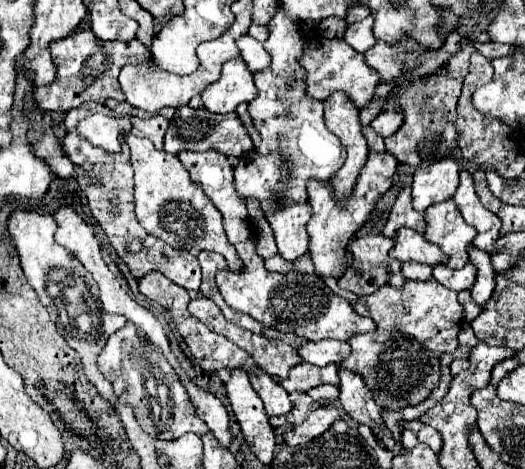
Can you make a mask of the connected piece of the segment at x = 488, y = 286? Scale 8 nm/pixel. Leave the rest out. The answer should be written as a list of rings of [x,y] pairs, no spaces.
[[[469,246],[469,260],[475,262],[477,266],[477,280],[471,288],[471,298],[485,308],[487,300],[493,296],[495,290],[495,270],[491,268],[491,260],[489,260],[489,252],[483,252],[475,246]]]

